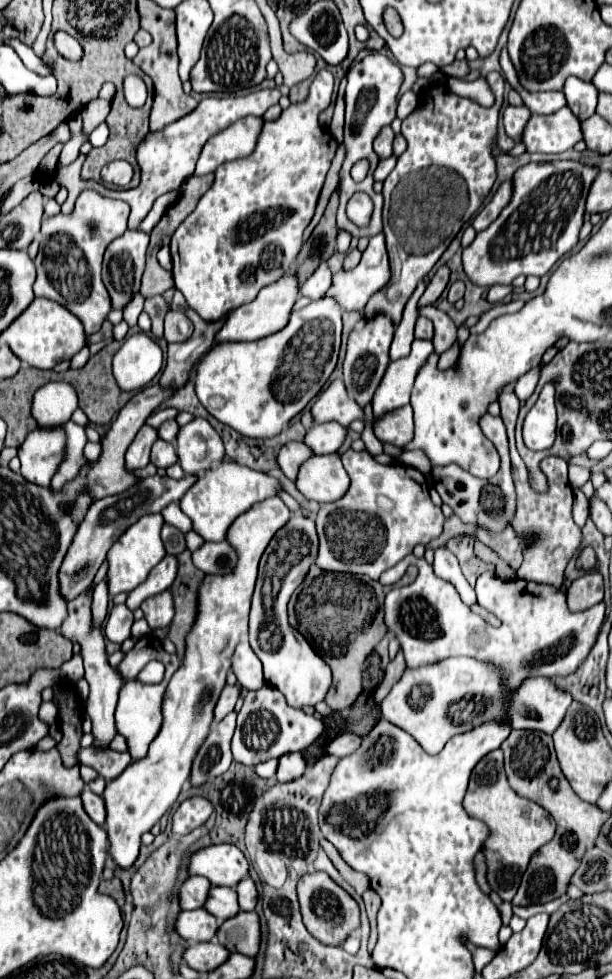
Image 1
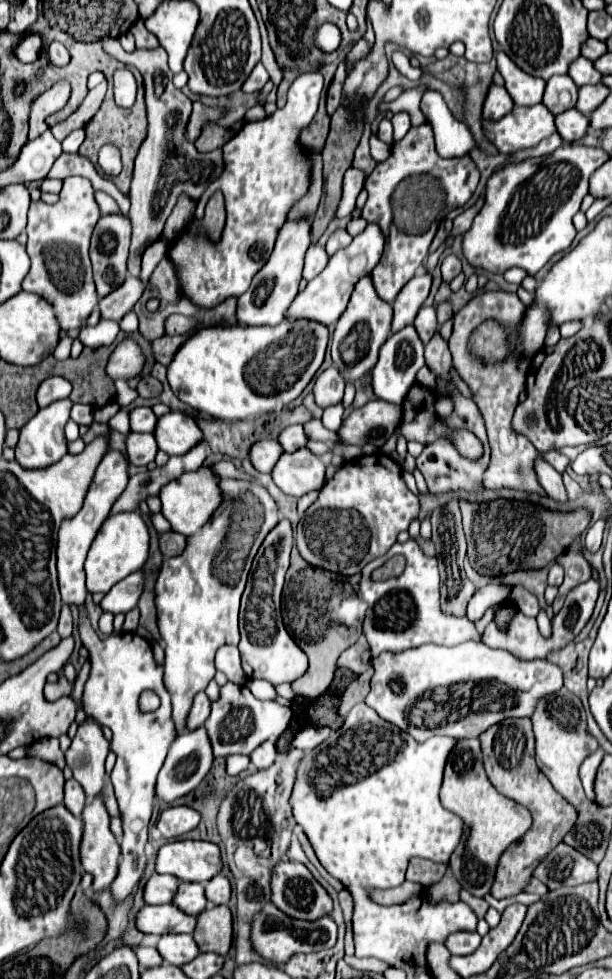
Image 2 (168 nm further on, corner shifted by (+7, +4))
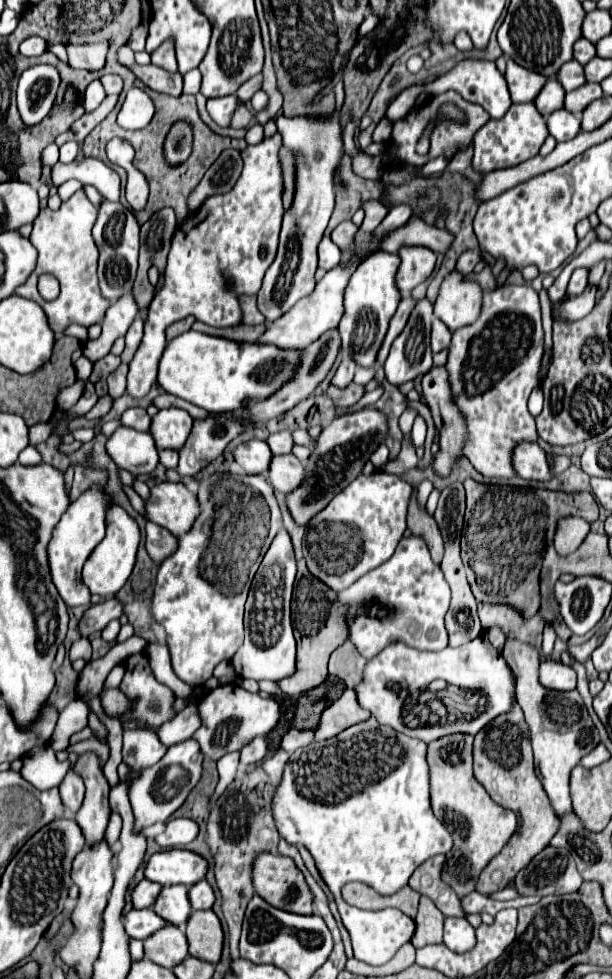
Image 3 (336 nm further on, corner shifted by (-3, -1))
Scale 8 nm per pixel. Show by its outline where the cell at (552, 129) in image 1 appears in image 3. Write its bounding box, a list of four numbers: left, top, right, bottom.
[472,102,548,172]

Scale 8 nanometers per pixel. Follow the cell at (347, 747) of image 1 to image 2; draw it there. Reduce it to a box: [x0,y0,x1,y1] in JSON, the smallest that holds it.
[292,727,332,749]

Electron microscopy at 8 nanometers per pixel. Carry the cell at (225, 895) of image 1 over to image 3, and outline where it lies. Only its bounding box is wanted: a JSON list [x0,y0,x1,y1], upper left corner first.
[150,884,190,930]

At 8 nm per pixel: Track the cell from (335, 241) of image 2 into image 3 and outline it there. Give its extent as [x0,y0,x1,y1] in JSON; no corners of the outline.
[332,220,358,250]

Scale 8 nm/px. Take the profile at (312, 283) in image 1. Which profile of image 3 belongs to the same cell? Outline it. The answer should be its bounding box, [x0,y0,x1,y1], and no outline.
[318,236,340,270]

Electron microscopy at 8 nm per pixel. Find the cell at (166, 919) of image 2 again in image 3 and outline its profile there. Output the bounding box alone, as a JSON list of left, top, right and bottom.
[122,910,168,940]

